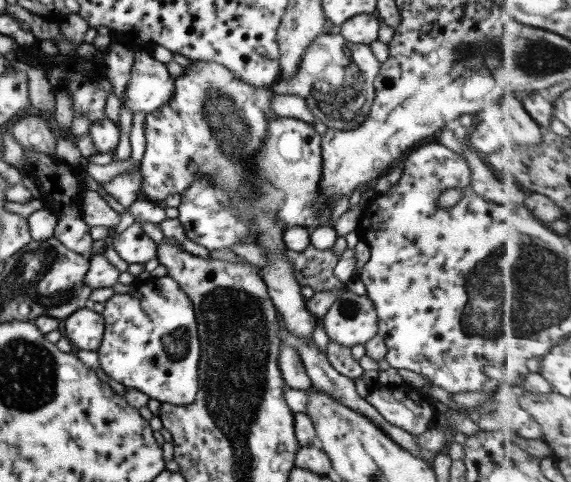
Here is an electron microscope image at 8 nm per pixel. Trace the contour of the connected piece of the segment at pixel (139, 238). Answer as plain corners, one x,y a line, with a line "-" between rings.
133,222
112,239
107,239
108,246
112,246
117,256
128,264
145,264
147,260
156,257
156,244
144,232
139,223

